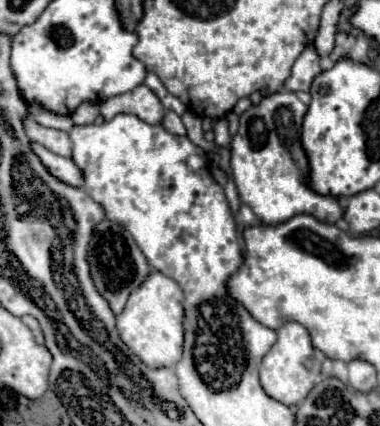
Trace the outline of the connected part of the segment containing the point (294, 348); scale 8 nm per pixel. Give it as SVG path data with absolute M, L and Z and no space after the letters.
M295 321L285 323L281 329L277 329L277 341L265 353L259 367L263 391L283 405L297 405L313 389L319 373L321 373L321 363L315 359L315 349L311 345L307 329Z

